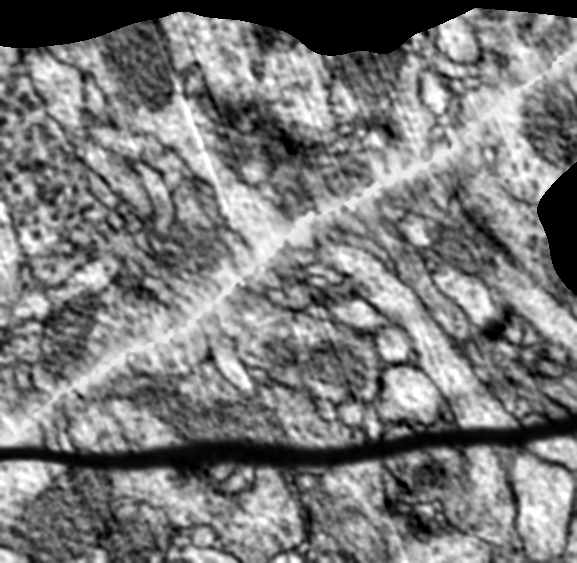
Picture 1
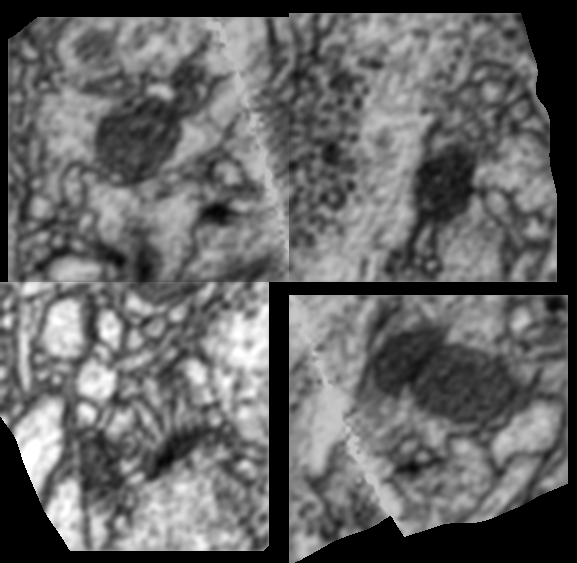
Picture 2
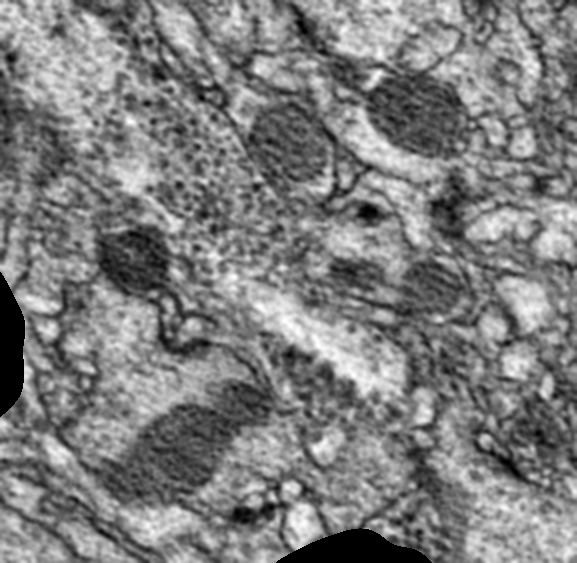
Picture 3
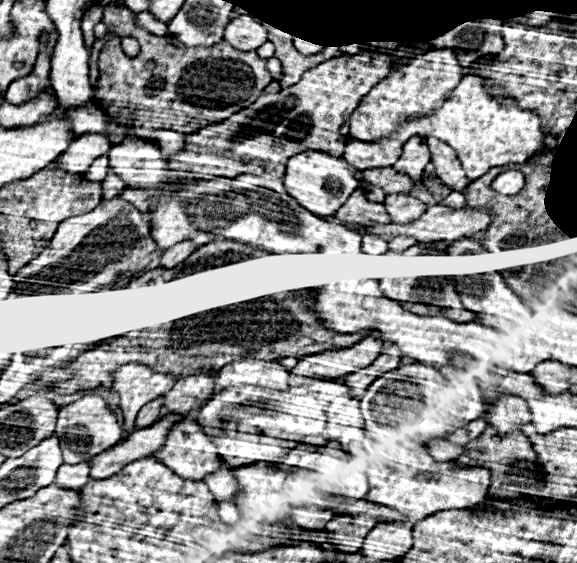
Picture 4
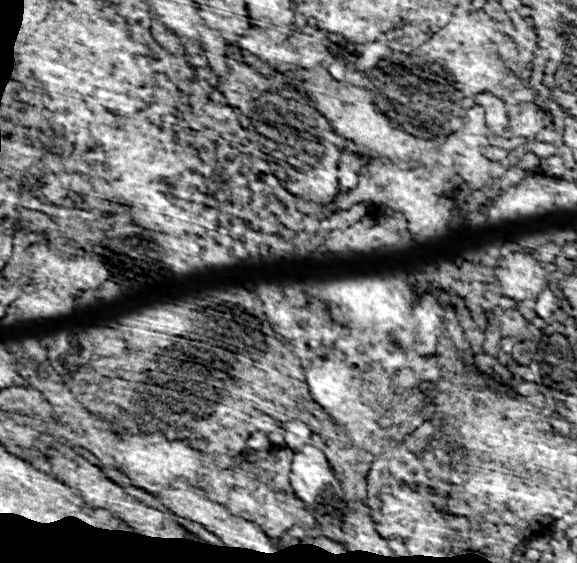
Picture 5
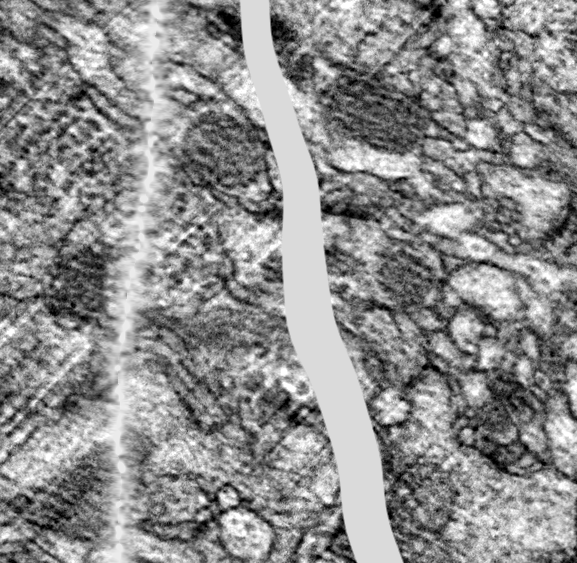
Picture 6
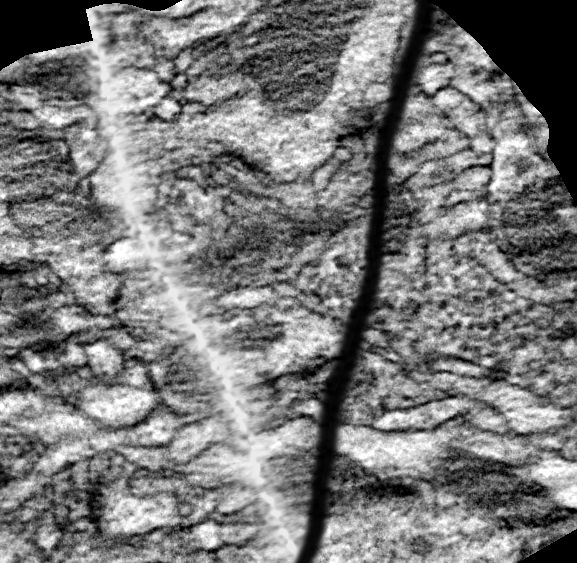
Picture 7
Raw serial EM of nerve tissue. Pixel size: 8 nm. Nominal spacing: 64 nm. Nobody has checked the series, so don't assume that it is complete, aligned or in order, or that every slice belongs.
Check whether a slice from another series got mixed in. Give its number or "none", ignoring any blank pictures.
4

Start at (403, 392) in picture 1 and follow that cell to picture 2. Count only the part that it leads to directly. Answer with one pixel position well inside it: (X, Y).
(61, 336)

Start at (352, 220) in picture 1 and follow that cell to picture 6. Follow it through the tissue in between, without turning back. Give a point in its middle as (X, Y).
(438, 149)

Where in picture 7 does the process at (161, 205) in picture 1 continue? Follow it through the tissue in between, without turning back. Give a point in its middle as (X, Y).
(394, 400)

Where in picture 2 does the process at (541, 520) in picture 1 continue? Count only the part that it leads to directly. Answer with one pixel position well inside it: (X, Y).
(38, 439)

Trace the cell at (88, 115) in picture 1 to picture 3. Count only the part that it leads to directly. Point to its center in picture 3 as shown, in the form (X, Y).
(285, 73)

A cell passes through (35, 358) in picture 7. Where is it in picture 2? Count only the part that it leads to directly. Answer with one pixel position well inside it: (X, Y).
(86, 416)

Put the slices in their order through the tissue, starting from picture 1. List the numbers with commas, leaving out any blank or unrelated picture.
1, 7, 6, 3, 5, 2

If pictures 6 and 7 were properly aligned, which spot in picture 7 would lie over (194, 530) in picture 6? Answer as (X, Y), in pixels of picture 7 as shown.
(179, 63)

